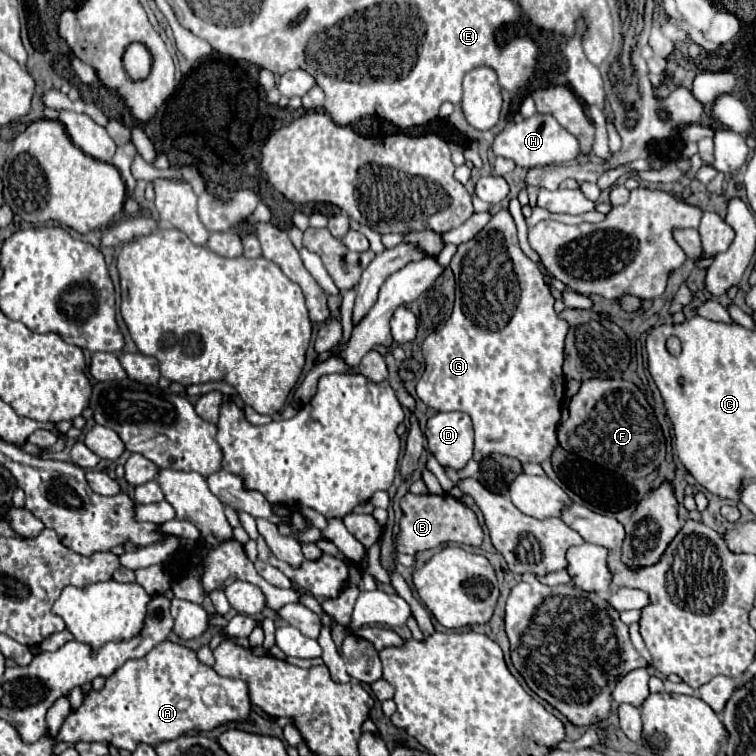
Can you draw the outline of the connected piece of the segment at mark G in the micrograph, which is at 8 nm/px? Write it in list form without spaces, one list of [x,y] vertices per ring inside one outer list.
[[[500,210],[498,214],[494,214],[490,218],[490,222],[482,228],[482,232],[478,232],[472,240],[468,240],[466,244],[460,244],[454,258],[452,258],[452,272],[456,276],[456,302],[454,302],[454,310],[450,320],[443,326],[438,326],[426,340],[422,346],[424,352],[424,360],[426,360],[426,370],[420,378],[420,382],[416,384],[416,394],[418,398],[438,410],[438,412],[452,412],[452,410],[460,410],[466,412],[472,422],[474,422],[474,460],[480,462],[484,456],[488,454],[506,454],[512,458],[518,458],[522,464],[534,462],[534,464],[542,464],[546,458],[552,456],[554,446],[558,444],[556,440],[556,424],[560,420],[560,402],[564,398],[564,374],[562,374],[562,360],[564,360],[564,338],[568,332],[568,322],[564,322],[562,318],[558,318],[558,314],[554,312],[554,296],[550,292],[550,286],[546,284],[542,272],[538,270],[536,262],[532,262],[522,248],[518,246],[518,238],[516,238],[516,226],[514,220],[510,216],[508,210]]]

